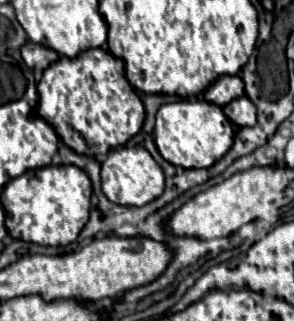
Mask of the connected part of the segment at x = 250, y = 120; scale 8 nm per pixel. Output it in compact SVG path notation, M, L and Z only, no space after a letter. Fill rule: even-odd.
M242 96L240 100L232 100L232 104L226 104L222 110L230 118L230 122L236 126L256 124L256 106L246 96Z

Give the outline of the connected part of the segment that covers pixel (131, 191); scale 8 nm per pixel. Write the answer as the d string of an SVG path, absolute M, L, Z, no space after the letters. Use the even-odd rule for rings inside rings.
M116 148L102 162L102 190L106 198L116 204L144 206L164 192L164 172L146 148Z

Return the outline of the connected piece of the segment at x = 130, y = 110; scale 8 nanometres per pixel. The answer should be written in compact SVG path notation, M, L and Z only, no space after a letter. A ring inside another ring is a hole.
M102 48L88 50L76 60L62 56L50 64L38 84L38 96L40 116L52 124L68 148L86 156L124 146L144 122L144 106L124 78L124 62Z

